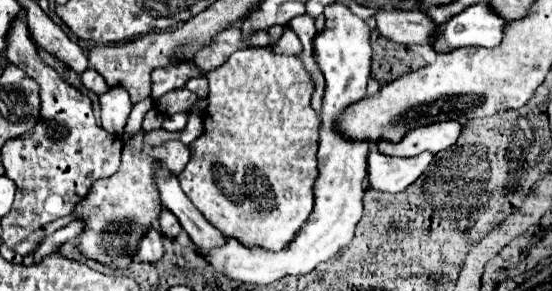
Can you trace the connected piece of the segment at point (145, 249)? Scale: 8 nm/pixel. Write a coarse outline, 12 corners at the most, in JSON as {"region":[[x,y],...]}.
{"region":[[156,229],[140,239],[136,257],[140,261],[158,261],[164,253],[162,235]]}

